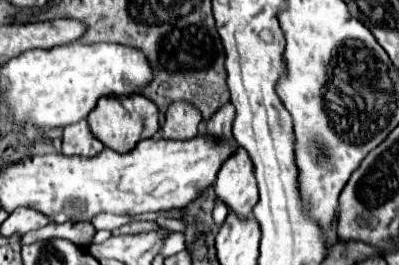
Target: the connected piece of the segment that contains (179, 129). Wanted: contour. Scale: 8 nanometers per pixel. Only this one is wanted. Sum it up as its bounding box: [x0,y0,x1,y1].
[161,101,199,141]

